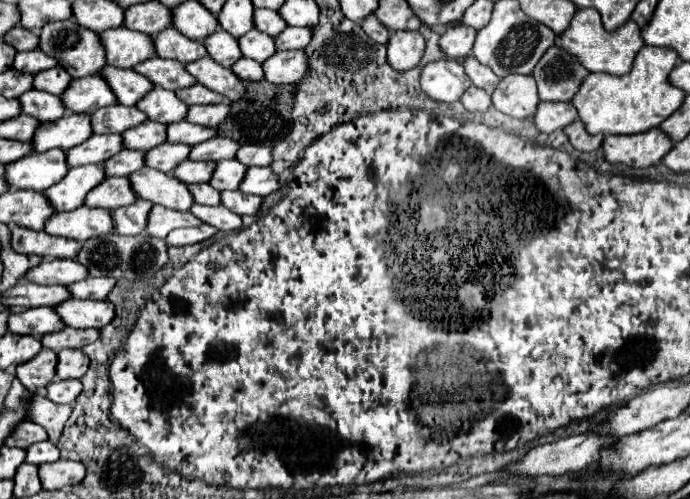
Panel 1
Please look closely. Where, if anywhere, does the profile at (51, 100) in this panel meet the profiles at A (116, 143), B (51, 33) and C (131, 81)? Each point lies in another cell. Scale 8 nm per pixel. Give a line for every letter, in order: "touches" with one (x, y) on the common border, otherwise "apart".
A: apart
B: apart
C: apart

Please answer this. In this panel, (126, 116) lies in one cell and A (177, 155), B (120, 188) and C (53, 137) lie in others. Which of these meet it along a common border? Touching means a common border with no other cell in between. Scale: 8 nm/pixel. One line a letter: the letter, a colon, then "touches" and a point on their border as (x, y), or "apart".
A: apart
B: apart
C: touches (91, 123)

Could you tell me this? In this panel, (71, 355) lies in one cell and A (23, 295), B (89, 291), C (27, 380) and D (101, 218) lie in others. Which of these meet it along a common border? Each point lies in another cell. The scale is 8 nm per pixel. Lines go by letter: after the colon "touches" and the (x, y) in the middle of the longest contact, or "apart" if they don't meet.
A: apart
B: apart
C: touches (56, 365)
D: apart

